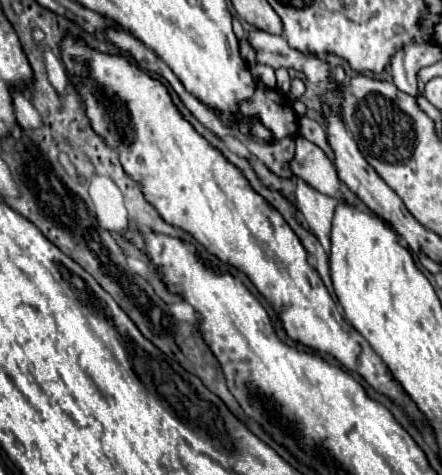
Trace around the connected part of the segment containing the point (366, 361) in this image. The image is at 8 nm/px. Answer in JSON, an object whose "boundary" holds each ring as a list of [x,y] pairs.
{"boundary":[[[73,36],[61,42],[61,60],[81,84],[79,92],[93,130],[119,152],[123,170],[141,184],[145,198],[155,206],[159,216],[189,232],[221,262],[243,270],[257,290],[281,312],[285,332],[291,340],[331,354],[347,370],[361,374],[375,390],[407,406],[413,422],[425,426],[423,414],[391,378],[383,360],[343,320],[319,274],[309,266],[305,248],[281,214],[249,186],[243,174],[219,150],[211,148],[179,116],[167,88],[123,56],[95,52],[83,42],[75,42]]]}

